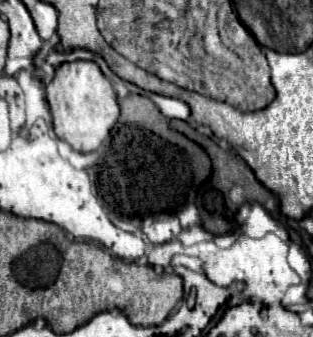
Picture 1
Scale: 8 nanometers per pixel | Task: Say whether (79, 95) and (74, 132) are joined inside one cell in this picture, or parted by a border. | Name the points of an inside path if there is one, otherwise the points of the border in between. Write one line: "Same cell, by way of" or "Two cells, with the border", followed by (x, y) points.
Same cell, by way of (76, 114)

